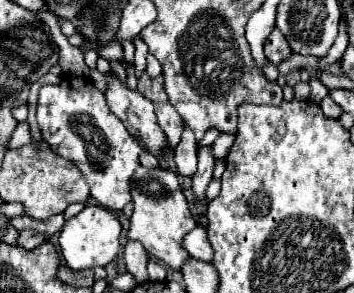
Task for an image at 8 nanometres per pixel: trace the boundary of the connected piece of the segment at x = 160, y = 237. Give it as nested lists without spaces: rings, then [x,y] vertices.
[[[140,167],[132,175],[132,203],[134,203],[134,213],[130,217],[130,229],[128,229],[128,239],[136,239],[144,245],[148,255],[160,259],[168,267],[180,271],[182,263],[190,257],[182,247],[180,241],[182,237],[196,227],[196,221],[190,217],[188,201],[184,193],[180,191],[178,177],[176,173],[156,167],[156,169],[146,169]]]

